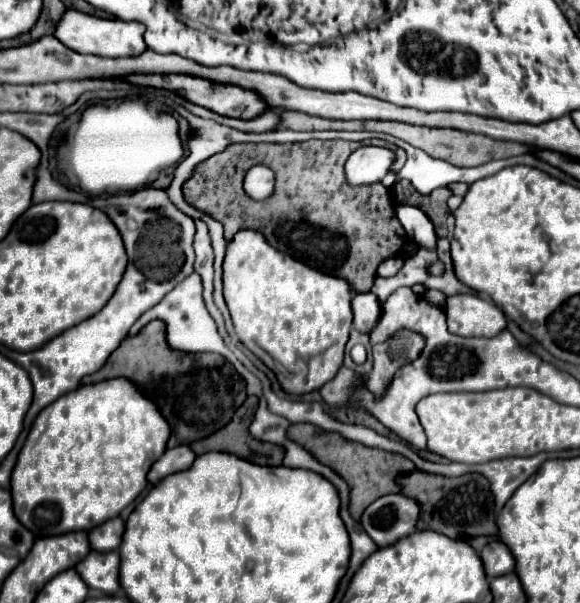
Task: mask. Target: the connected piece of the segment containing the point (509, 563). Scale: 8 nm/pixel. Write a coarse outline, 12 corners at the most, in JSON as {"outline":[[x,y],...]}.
{"outline":[[501,540],[481,550],[487,578],[515,570],[513,554]]}

